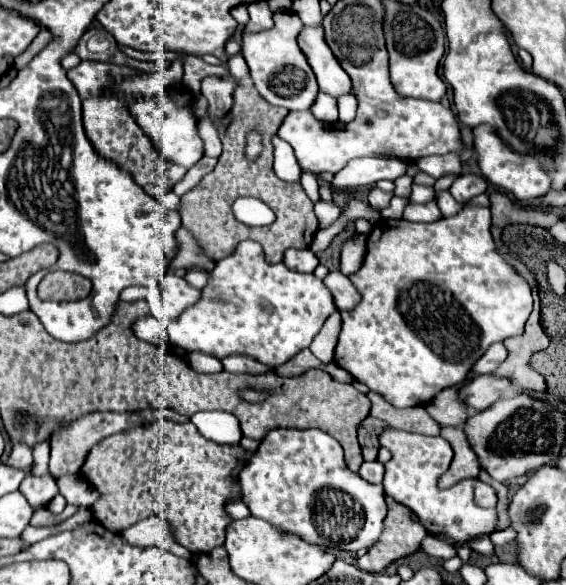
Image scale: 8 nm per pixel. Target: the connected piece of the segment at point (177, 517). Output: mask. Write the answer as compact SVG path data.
M157 420L155 424L145 424L141 428L113 434L97 442L89 450L79 474L99 492L99 500L93 504L93 514L101 516L101 524L109 530L121 532L135 522L155 514L167 518L171 530L175 532L175 540L181 546L185 546L193 554L207 554L215 546L221 546L225 542L225 528L231 518L227 518L227 514L223 512L223 504L227 498L239 498L239 488L231 480L231 470L237 466L239 456L249 458L237 444L225 446L205 440L191 422L175 424L167 420Z

